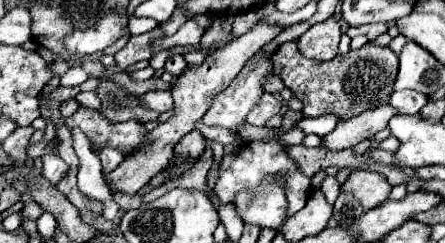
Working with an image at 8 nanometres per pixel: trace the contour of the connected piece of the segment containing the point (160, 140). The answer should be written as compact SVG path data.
M259 22L253 30L245 32L243 36L235 38L233 42L229 42L225 48L215 50L213 54L209 54L205 58L203 64L199 66L187 66L185 72L181 76L177 76L171 84L171 96L175 100L175 116L163 124L159 124L155 130L149 132L147 142L139 148L139 152L133 152L131 156L127 156L111 174L105 176L105 182L109 186L111 192L125 192L125 194L135 194L139 192L157 172L161 172L163 168L167 168L167 164L173 158L173 146L195 128L195 122L203 118L203 114L207 112L207 108L211 106L211 100L223 92L231 80L241 72L241 68L245 66L245 62L257 54L265 44L269 44L277 34L281 34L285 30L285 26L277 26L277 24L269 24L269 22Z

